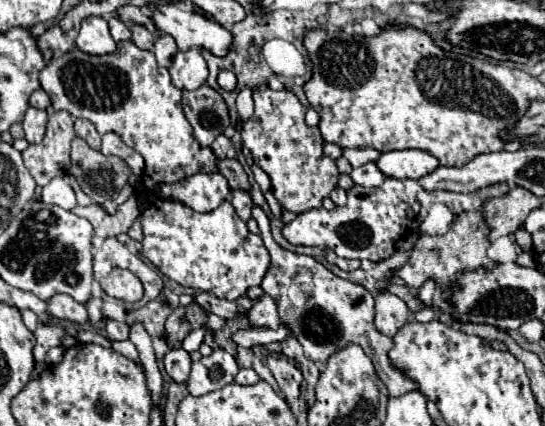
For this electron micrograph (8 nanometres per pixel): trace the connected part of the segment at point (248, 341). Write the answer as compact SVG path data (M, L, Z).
M281 324L277 330L271 330L271 328L237 330L233 334L233 340L243 348L253 348L253 346L263 346L271 342L283 342L289 336L291 336L291 328L287 328L287 324Z

